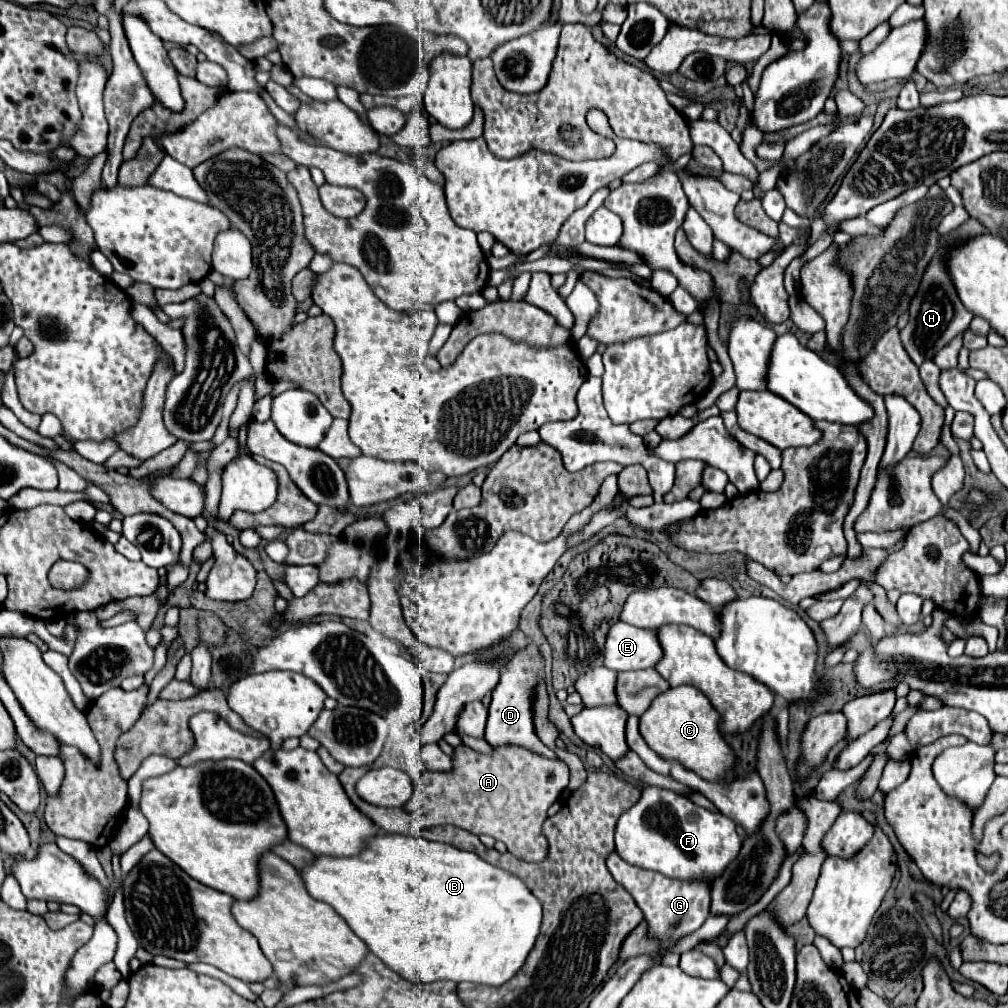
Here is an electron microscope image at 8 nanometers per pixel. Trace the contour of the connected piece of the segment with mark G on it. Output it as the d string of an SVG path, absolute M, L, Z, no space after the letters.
M611 853L607 857L607 869L613 875L617 883L621 883L631 897L635 899L637 907L643 911L647 923L649 923L649 935L657 937L659 941L663 939L679 939L703 925L703 921L709 915L709 903L711 903L711 893L707 891L709 887L703 885L701 881L679 881L679 879L669 879L657 871L647 871L635 865L625 863L617 853Z

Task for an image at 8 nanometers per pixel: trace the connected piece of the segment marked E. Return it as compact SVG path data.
M615 623L609 629L605 643L605 667L613 671L649 669L663 657L661 643L655 631L633 627L629 623Z

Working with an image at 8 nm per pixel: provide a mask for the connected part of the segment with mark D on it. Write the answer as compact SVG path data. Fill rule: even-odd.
M529 643L525 649L521 649L507 665L505 671L493 689L493 699L489 705L489 719L485 729L485 739L491 745L505 745L515 743L521 747L527 747L531 751L537 751L547 757L555 757L553 751L549 751L537 737L535 725L533 725L533 701L537 685L545 683L545 659L535 643Z

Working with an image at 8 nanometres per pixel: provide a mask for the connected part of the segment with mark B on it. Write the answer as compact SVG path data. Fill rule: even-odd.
M385 833L385 835L373 837L369 841L369 847L355 857L317 857L315 863L311 863L311 867L305 867L301 871L301 877L303 877L305 887L307 887L311 897L331 905L347 921L347 925L353 929L353 933L367 943L371 953L375 953L381 961L387 963L387 967L391 967L393 971L397 971L401 977L409 979L411 983L433 983L433 981L463 983L463 981L469 981L469 983L499 987L499 985L503 985L503 983L507 983L509 979L515 977L515 973L519 971L519 967L523 967L523 963L527 961L527 955L535 947L535 941L537 941L537 935L539 935L539 929L541 929L541 903L509 871L503 871L501 867L485 863L475 853L461 851L461 849L451 846L453 845L447 845L447 843L431 843L423 837Z

